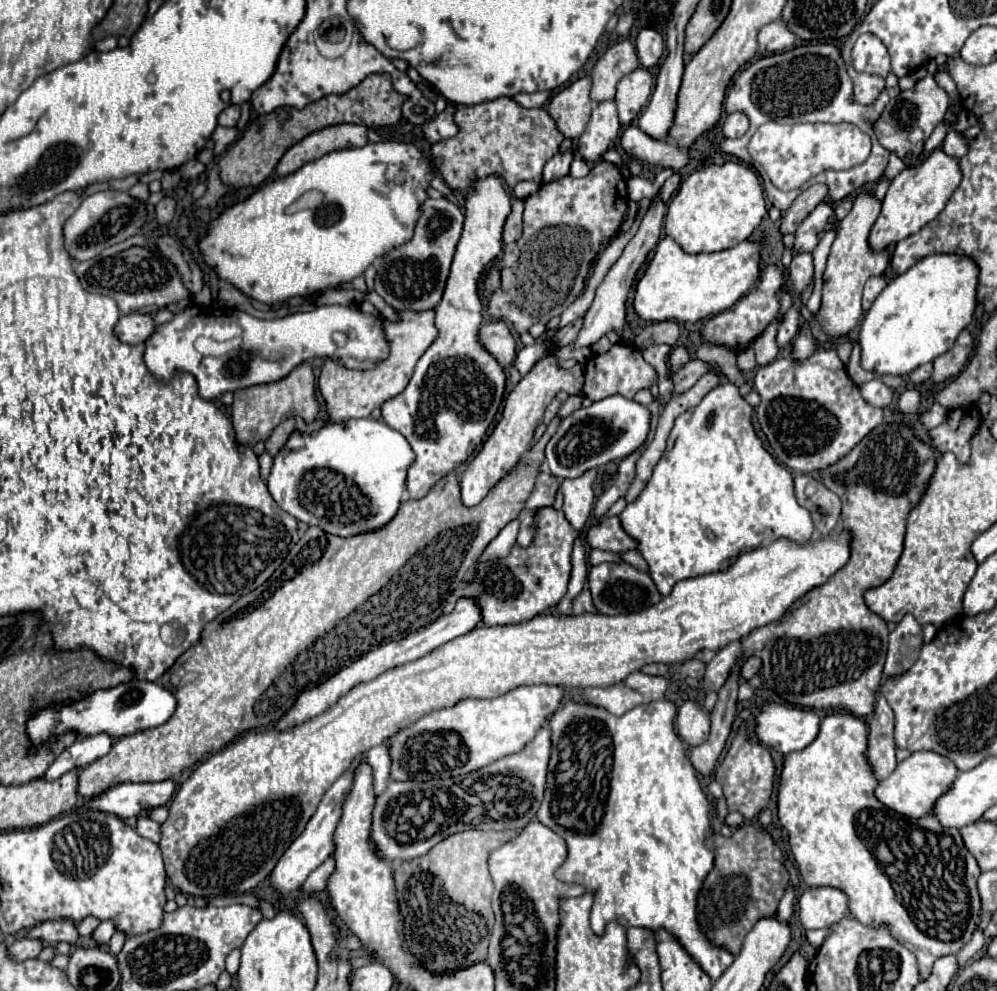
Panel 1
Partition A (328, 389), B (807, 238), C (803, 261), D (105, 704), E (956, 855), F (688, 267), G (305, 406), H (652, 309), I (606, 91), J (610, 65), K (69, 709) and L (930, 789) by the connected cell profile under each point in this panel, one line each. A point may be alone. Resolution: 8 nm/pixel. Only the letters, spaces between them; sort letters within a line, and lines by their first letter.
A
B
C
D K
E
F H
G
I J
L

